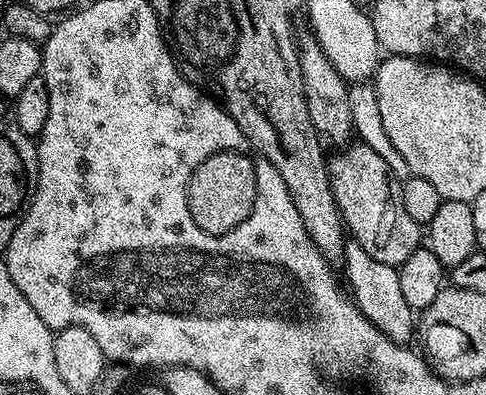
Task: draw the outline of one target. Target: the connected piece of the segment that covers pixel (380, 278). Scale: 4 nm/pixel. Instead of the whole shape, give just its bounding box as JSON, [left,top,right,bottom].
[343,242,414,344]

